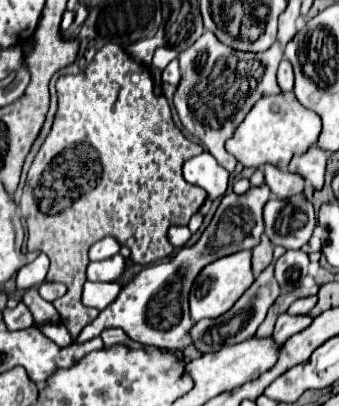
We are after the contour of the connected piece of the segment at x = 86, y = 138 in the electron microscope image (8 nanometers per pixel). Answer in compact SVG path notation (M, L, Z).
M106 44L82 73L62 75L56 81L56 89L56 119L28 171L20 213L28 223L28 251L46 253L50 257L46 281L64 283L68 287L66 295L54 301L54 307L70 335L76 339L80 331L98 317L98 309L90 309L82 303L82 287L90 263L88 249L98 239L114 237L130 247L130 259L134 263L154 263L172 255L174 247L170 247L170 241L166 239L166 227L174 227L174 223L188 227L192 215L198 213L206 201L206 191L186 183L182 175L182 163L204 153L204 147L188 141L180 133L172 121L166 97L154 93L154 81L148 67L132 61L120 45Z

